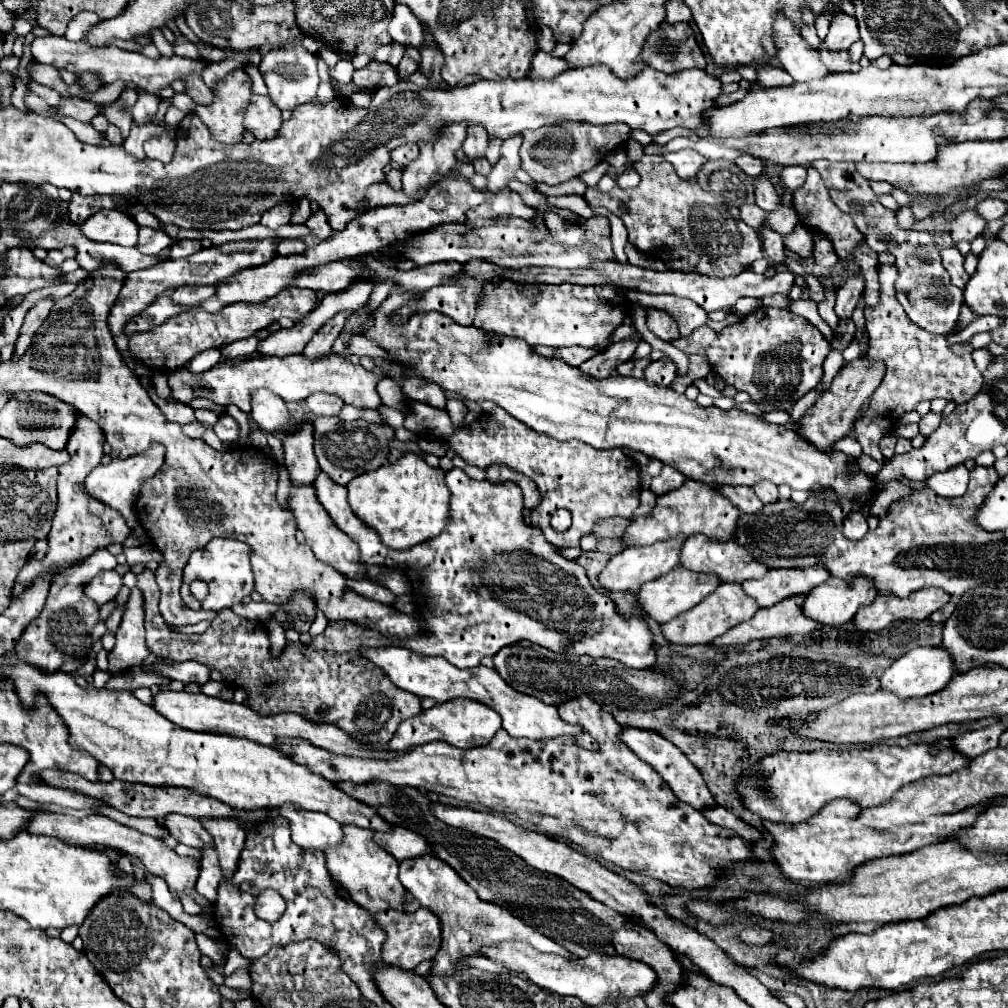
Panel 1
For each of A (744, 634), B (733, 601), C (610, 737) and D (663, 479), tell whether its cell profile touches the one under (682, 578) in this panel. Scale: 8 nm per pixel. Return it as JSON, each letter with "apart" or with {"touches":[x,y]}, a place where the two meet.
{"A":"apart","B":{"touches":[691,607]},"C":"apart","D":"apart"}

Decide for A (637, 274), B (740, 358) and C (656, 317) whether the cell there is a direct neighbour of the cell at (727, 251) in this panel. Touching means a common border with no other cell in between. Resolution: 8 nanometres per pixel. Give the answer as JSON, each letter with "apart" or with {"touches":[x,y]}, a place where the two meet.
{"A":{"touches":[706,275]},"B":"apart","C":"apart"}

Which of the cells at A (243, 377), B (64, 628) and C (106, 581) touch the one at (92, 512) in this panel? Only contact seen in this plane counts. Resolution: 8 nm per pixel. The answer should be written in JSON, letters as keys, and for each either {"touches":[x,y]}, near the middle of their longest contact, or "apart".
{"A":"apart","B":{"touches":[80,562]},"C":"apart"}

